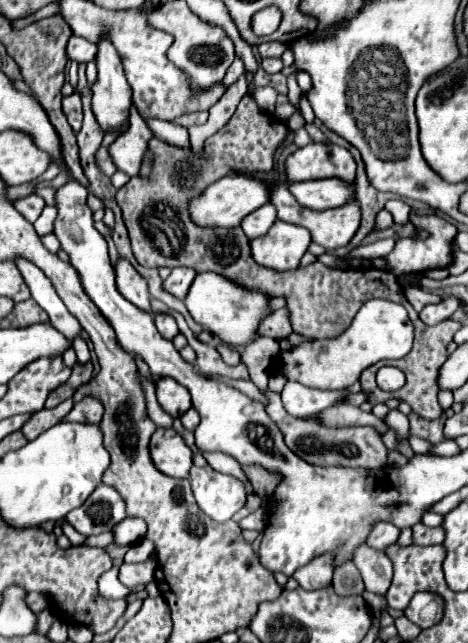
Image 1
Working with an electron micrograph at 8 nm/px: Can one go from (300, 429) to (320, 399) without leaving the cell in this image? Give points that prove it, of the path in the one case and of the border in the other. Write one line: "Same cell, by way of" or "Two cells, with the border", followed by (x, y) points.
Two cells, with the border (281, 394), (281, 405), (284, 407), (284, 410), (290, 416), (293, 416), (294, 418), (303, 419), (316, 417)

